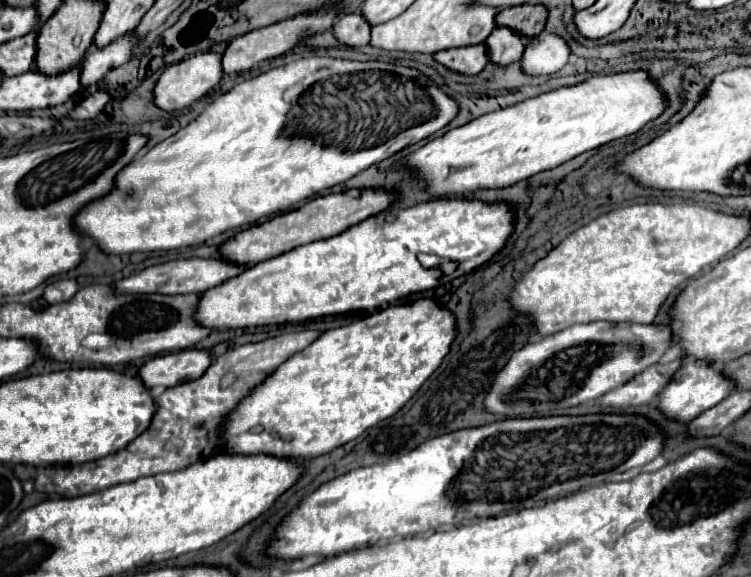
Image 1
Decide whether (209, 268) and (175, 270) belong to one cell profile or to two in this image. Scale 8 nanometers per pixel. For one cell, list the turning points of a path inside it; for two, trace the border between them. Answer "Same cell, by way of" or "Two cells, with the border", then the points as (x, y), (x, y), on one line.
Same cell, by way of (189, 265)

